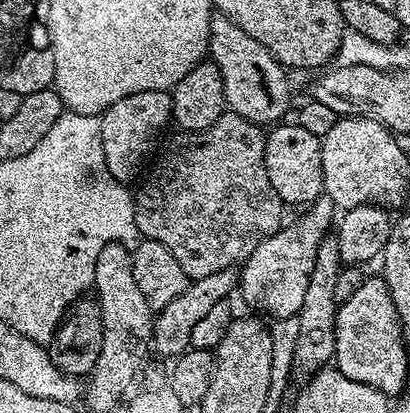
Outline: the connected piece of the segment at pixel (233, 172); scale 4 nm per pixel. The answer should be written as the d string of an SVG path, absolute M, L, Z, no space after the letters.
M226 111L203 131L177 131L174 134L161 158L154 163L149 178L142 183L141 190L136 190L133 203L135 223L142 238L163 243L163 247L175 255L185 274L198 281L203 275L215 275L215 271L240 266L259 244L282 229L283 202L279 195L275 195L271 179L267 179L266 130L262 126Z

